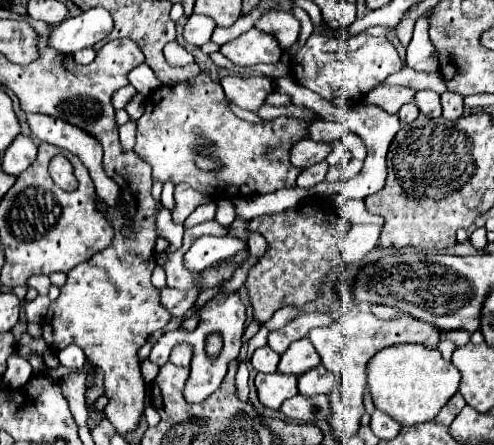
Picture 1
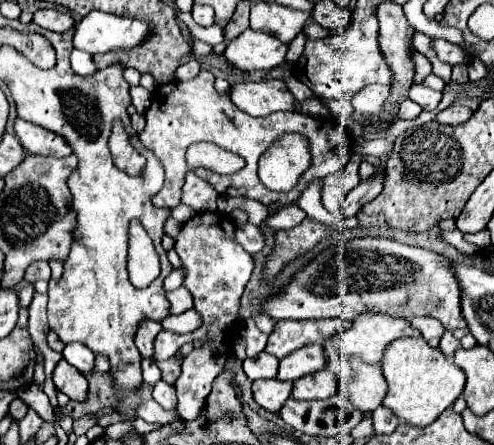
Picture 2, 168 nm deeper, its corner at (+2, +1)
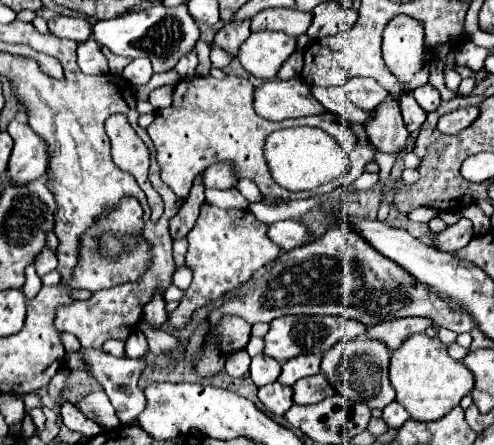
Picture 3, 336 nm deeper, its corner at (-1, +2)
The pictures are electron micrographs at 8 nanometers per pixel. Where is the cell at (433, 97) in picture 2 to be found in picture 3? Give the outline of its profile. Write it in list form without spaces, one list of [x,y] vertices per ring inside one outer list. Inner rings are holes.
[[[424,84],[424,86],[416,88],[416,90],[412,92],[412,96],[416,98],[416,102],[418,102],[426,112],[436,110],[438,104],[440,104],[440,94],[438,94],[438,90],[432,88],[430,84]]]

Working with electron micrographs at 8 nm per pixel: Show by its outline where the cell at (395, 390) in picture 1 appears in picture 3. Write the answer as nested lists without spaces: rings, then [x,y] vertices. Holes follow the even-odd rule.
[[[424,332],[410,336],[398,350],[392,352],[390,382],[396,390],[396,400],[410,412],[412,418],[422,422],[446,416],[474,388],[472,372],[462,362],[450,358],[446,346],[438,338],[430,338]]]

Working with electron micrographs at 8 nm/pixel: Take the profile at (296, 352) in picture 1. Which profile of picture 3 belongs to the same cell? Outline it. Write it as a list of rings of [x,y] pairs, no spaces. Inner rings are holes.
[[[302,354],[292,360],[286,360],[282,364],[282,374],[280,374],[278,382],[284,386],[292,386],[300,378],[318,374],[320,372],[320,358],[322,358],[320,354]]]

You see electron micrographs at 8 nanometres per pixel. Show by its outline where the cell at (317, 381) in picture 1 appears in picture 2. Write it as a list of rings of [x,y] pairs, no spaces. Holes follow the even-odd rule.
[[[329,369],[315,371],[293,383],[295,399],[327,399],[337,393],[337,377]]]

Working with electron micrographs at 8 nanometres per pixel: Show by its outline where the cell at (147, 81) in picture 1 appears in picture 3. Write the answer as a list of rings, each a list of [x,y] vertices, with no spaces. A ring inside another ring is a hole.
[[[136,58],[136,60],[132,60],[132,62],[124,68],[124,72],[122,72],[122,76],[124,76],[130,84],[134,84],[134,86],[148,84],[148,80],[152,78],[152,74],[154,74],[154,70],[152,70],[152,66],[150,66],[150,60],[146,60],[146,58]]]

